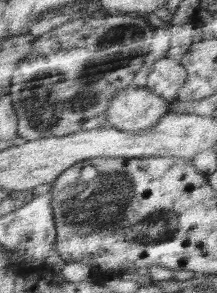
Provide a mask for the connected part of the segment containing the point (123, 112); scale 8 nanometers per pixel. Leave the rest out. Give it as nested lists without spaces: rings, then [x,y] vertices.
[[[133,85],[114,96],[108,108],[108,122],[121,130],[141,132],[157,126],[169,112],[169,100],[148,87]]]

